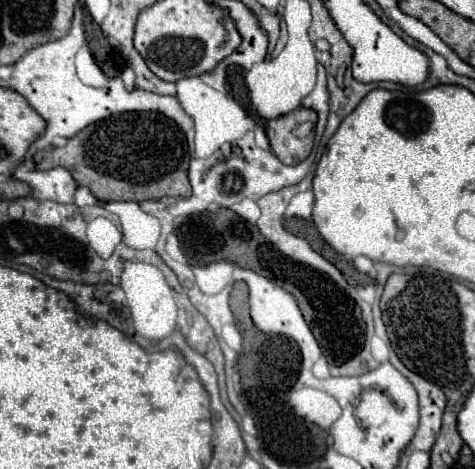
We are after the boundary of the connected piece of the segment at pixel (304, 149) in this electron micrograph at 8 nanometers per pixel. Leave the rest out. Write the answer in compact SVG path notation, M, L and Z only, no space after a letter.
M301 106L291 114L269 120L267 124L267 138L271 142L271 150L283 164L299 164L311 154L313 134L309 134L309 144L307 138L295 136L295 128L303 122L317 122L317 112Z

